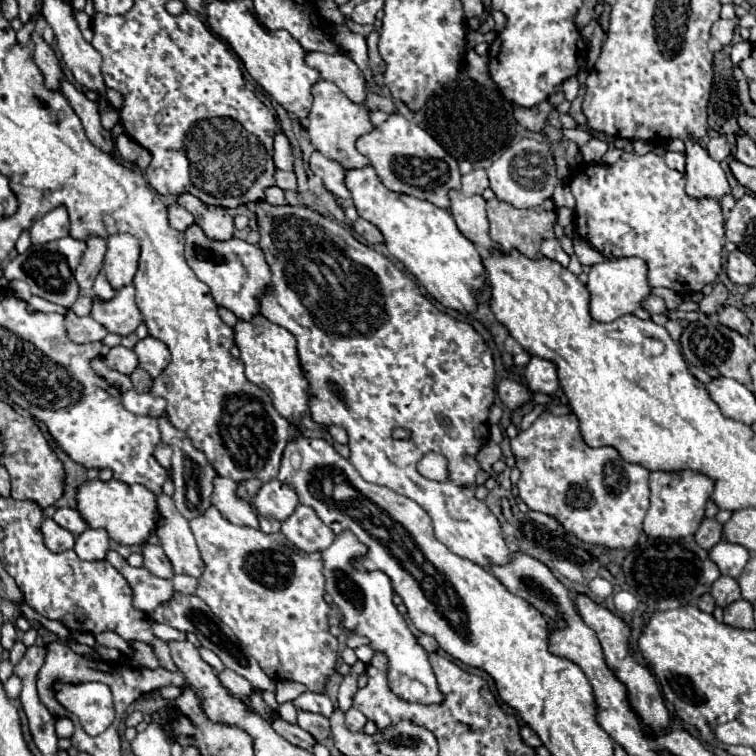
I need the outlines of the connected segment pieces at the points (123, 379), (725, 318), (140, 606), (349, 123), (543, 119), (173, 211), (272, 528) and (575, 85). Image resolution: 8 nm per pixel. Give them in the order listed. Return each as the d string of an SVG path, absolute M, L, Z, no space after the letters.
M94 360L94 370L98 370L98 374L102 374L102 378L106 378L112 386L118 386L118 390L128 392L132 388L132 382L126 374L120 374L118 370L112 370L106 362L98 362Z
M724 306L722 310L718 310L718 322L736 330L736 332L740 332L742 336L748 336L750 326L752 326L748 316L736 306Z
M110 550L106 554L106 560L126 578L126 582L132 588L132 604L136 610L142 610L150 614L156 606L169 601L175 590L170 580L156 578L146 568L132 568L118 552Z
M320 80L312 86L312 96L314 96L314 106L310 110L310 116L308 116L310 124L306 128L312 140L312 146L318 152L322 152L326 158L340 162L346 170L366 168L370 160L356 150L356 140L374 130L370 114L364 110L364 106L350 102L350 98L346 98L346 94L342 94L338 86L326 80Z
M542 102L530 110L526 108L514 108L514 118L532 132L542 132L542 128L548 124L548 116L554 110L550 102Z
M172 204L168 208L168 218L170 218L170 226L174 226L180 232L186 232L186 228L194 224L194 216L180 204Z
M256 512L256 516L258 516L258 522L260 522L260 530L266 532L266 534L278 532L280 526L282 526L280 520L270 520L270 518L266 518L266 516L262 516L262 514L258 514L258 512Z
M568 78L564 84L562 84L562 90L564 90L564 98L568 102L572 102L576 96L578 96L578 90L580 90L580 82L576 78Z

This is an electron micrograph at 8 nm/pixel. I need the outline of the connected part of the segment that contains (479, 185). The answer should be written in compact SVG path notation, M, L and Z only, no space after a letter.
M476 168L462 178L462 192L466 196L482 194L486 188L488 188L488 176L486 176L486 170L482 168Z

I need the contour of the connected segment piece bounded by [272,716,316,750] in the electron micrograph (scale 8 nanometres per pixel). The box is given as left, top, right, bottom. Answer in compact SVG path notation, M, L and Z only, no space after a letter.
M274 716L272 728L274 728L280 736L284 736L290 744L300 746L300 748L304 748L304 750L312 750L312 746L316 744L316 738L314 738L310 732L302 730L302 728L296 726L296 724L288 724L288 722L282 720L280 716Z

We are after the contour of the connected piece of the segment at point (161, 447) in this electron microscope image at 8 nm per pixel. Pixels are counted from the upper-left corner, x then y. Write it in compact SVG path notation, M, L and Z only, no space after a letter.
M159 444L154 452L155 458L159 464L168 472L171 469L172 449L165 444Z

